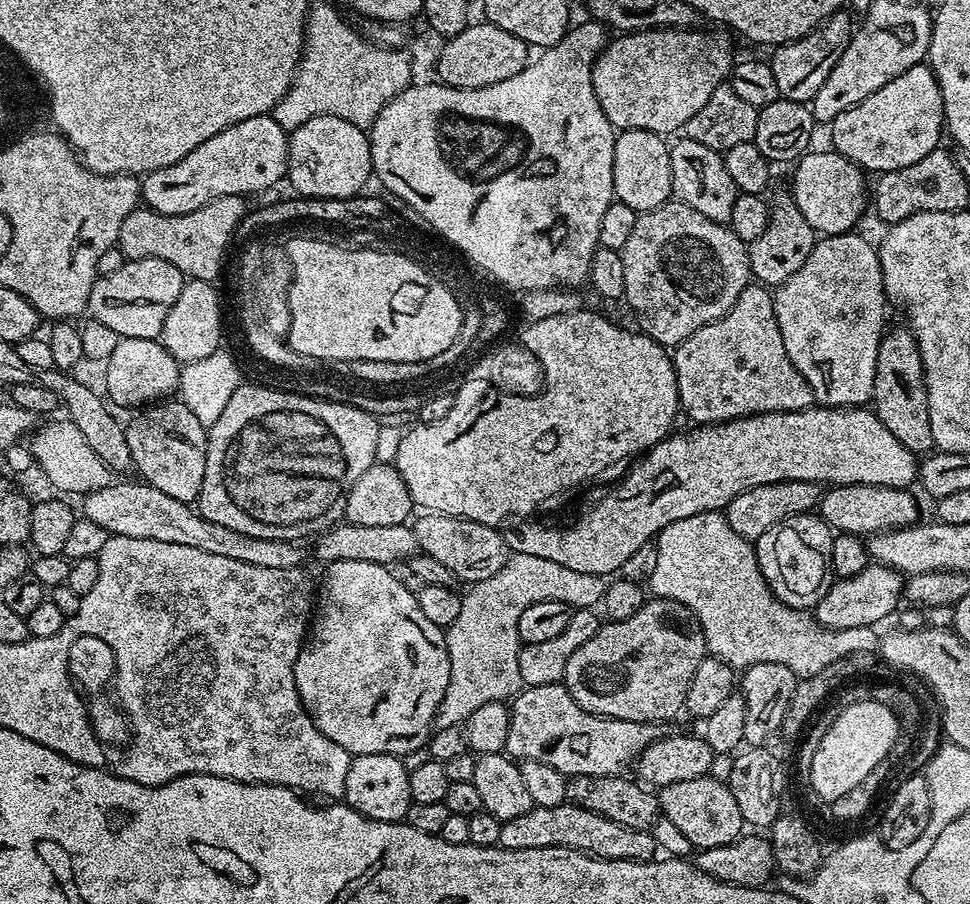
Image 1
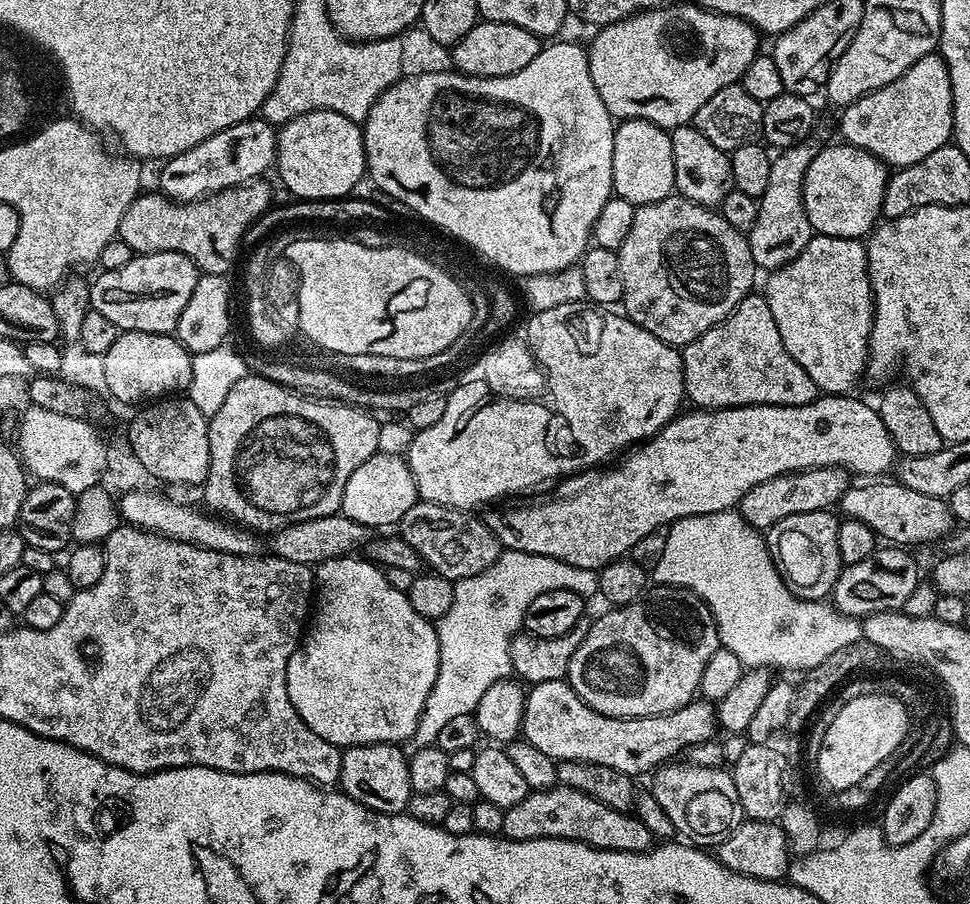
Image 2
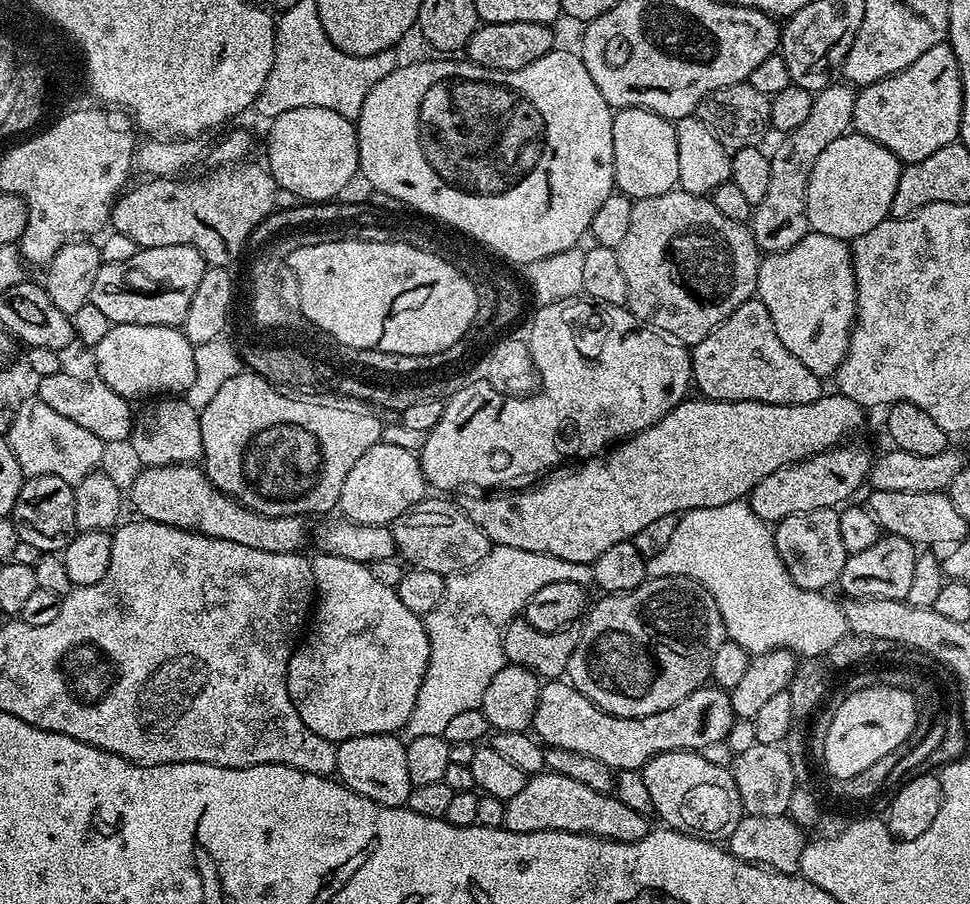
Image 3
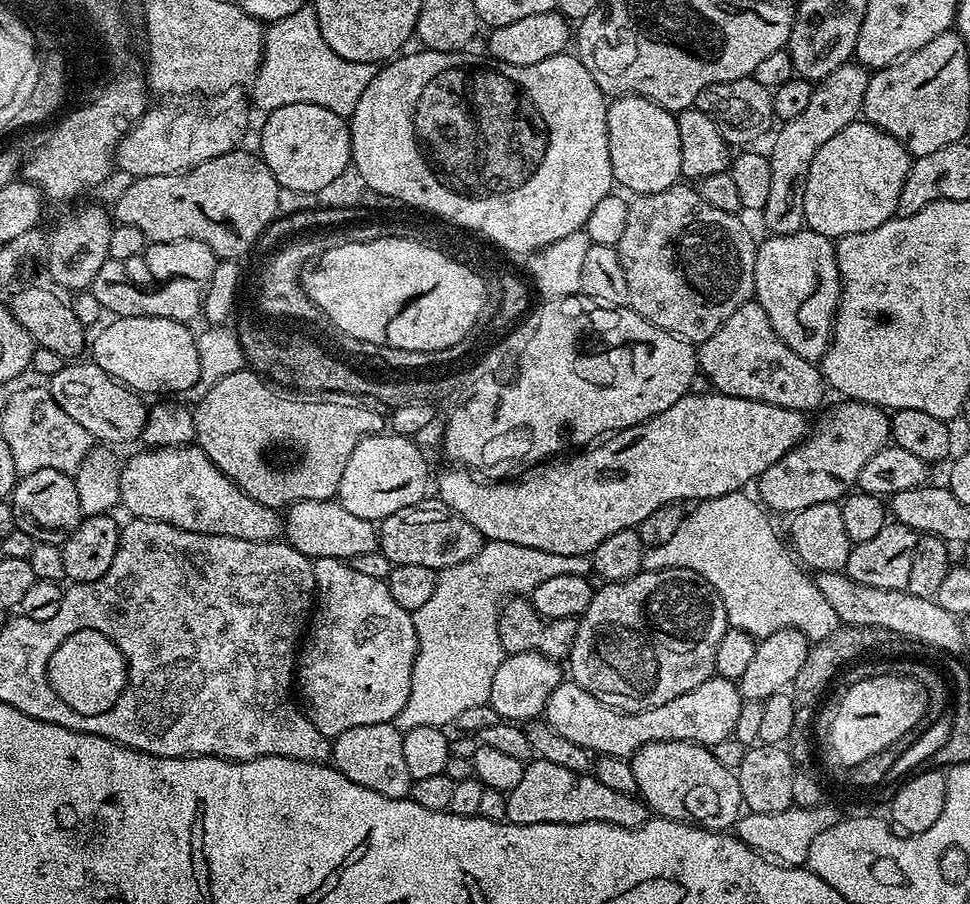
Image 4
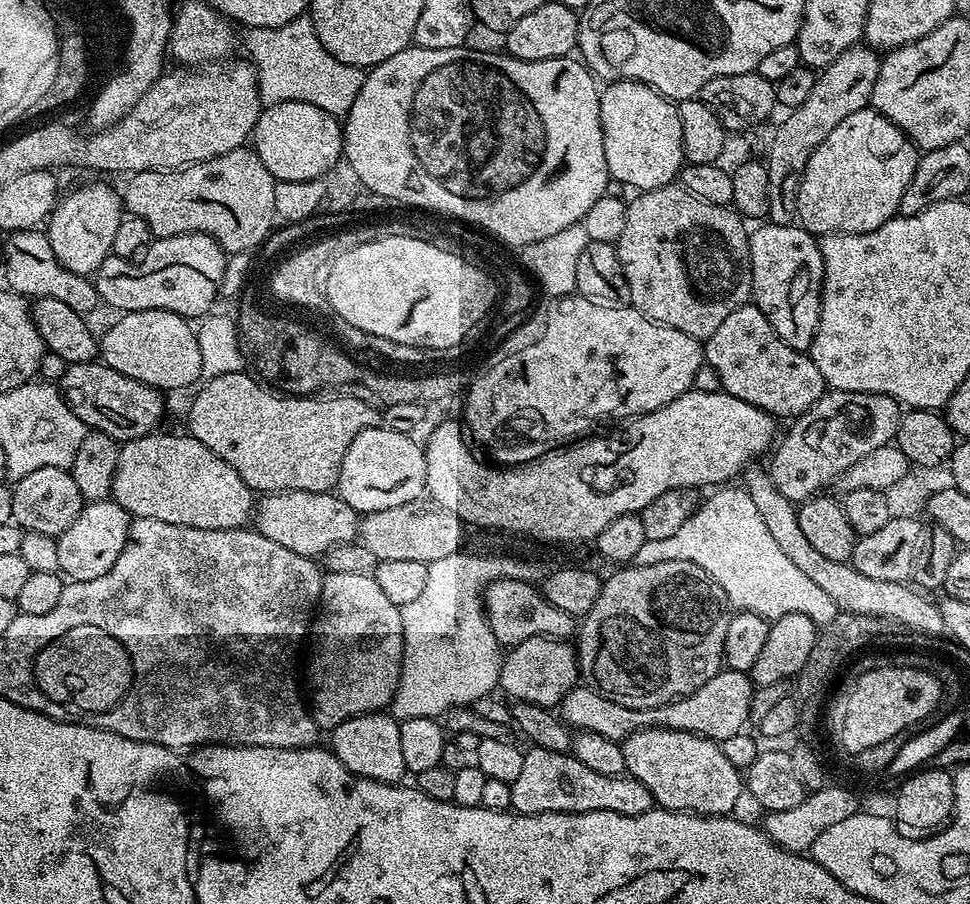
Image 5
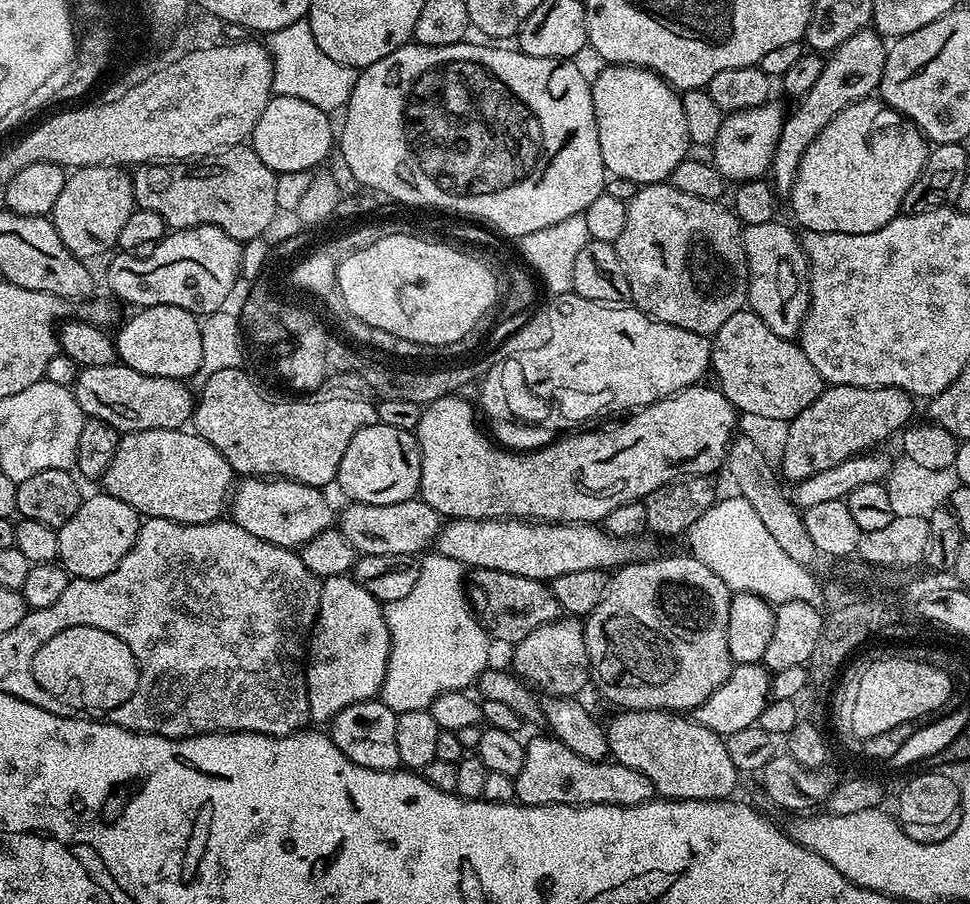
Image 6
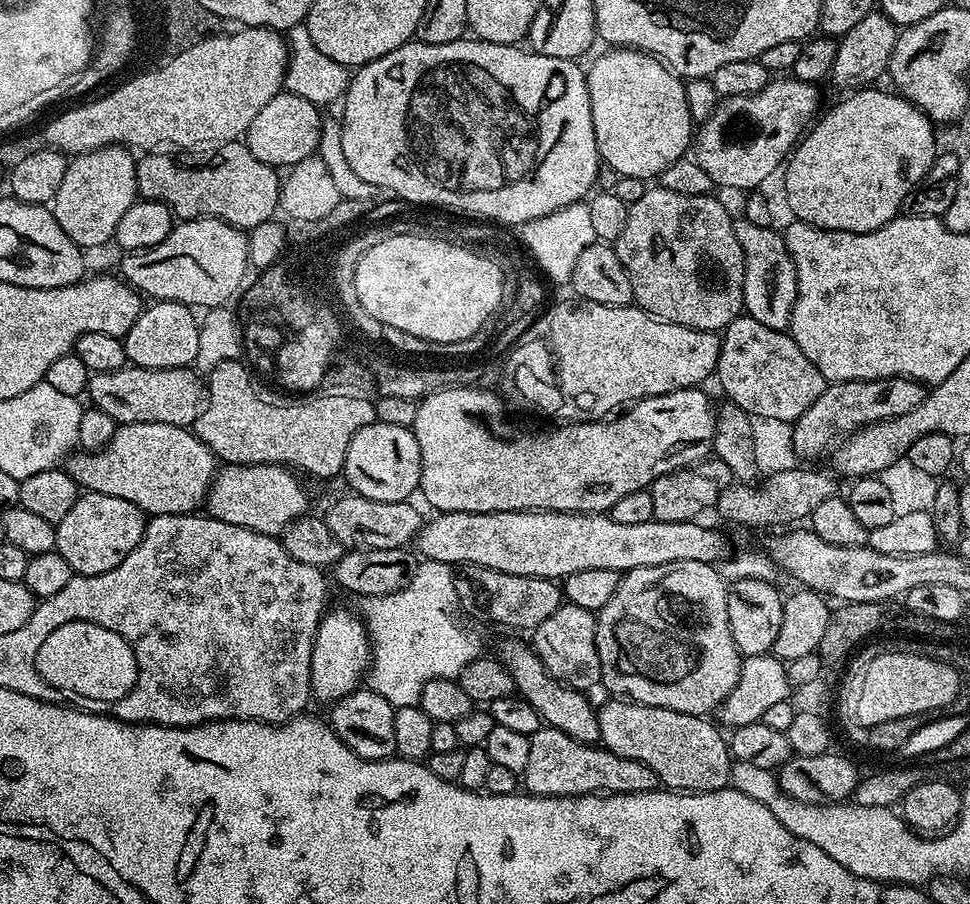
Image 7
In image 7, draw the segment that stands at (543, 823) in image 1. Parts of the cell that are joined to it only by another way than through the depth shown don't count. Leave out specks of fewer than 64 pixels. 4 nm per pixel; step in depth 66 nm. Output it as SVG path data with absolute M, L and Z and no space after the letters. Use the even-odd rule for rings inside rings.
M541 726L534 735L529 736L530 754L526 770L522 773L522 784L534 796L595 796L614 792L655 792L661 787L660 776L650 766L634 758L622 758L608 748L593 744L583 744L557 728Z

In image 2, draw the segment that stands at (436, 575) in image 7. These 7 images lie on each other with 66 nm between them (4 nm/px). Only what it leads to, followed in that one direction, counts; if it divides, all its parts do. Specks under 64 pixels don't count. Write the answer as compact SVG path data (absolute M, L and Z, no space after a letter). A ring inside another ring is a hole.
M507 550L501 551L500 556L495 560L489 568L482 570L482 574L474 574L470 578L462 578L455 581L452 586L452 601L446 610L446 614L441 620L435 621L436 633L438 634L438 650L440 651L440 661L438 662L438 678L434 682L434 686L430 690L430 694L426 698L426 706L420 715L418 722L418 730L414 730L410 744L413 749L417 748L431 748L435 745L439 732L441 732L445 725L453 717L459 717L461 714L473 715L478 706L478 702L482 702L482 694L486 694L486 690L490 690L490 686L494 686L494 682L499 680L507 680L513 675L512 663L510 662L510 642L513 636L521 631L524 623L524 615L526 614L526 606L530 606L530 602L534 602L534 598L538 598L538 594L542 594L546 590L574 590L574 594L583 596L585 598L591 597L591 592L595 593L598 588L598 576L593 569L579 568L578 566L570 566L565 560L558 558L550 558L542 554L526 554L525 552L509 552Z

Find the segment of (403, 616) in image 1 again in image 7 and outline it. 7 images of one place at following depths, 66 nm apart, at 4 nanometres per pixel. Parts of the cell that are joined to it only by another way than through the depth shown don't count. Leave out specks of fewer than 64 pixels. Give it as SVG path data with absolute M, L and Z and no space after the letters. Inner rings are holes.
M342 608L325 611L320 618L320 625L314 638L312 647L312 696L315 699L335 702L341 700L346 694L361 687L366 673L372 662L372 642L368 638L368 626L359 615L354 616Z

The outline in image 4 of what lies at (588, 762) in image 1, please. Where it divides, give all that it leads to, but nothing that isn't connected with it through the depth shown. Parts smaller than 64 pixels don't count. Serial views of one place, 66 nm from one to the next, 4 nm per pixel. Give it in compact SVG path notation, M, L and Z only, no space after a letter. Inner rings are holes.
M713 674L706 682L702 682L702 686L694 686L694 690L686 690L686 694L678 694L678 698L670 698L670 702L662 702L662 706L654 706L650 710L641 712L620 712L616 708L606 706L606 702L598 702L594 694L582 690L582 686L578 686L575 680L568 678L557 686L554 694L550 694L542 716L559 736L588 749L589 753L599 754L601 757L631 758L649 742L685 740L691 744L711 746L723 740L733 739L733 732L738 726L738 714L744 702L745 699L740 695L740 686L737 681Z

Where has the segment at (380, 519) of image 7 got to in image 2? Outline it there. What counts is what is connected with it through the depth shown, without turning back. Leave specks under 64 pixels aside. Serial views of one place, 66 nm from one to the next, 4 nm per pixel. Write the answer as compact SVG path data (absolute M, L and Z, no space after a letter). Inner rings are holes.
M418 502L406 510L398 525L398 535L412 546L421 561L437 576L453 582L482 574L501 554L498 538L476 514L465 514L458 508Z

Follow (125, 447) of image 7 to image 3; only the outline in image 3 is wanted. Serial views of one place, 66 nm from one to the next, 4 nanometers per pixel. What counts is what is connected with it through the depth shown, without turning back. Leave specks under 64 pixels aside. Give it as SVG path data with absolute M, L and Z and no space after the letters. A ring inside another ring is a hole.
M195 463L154 465L142 467L130 489L132 504L136 507L135 515L145 520L162 522L175 528L186 528L193 532L202 532L206 536L222 538L226 542L238 542L238 546L250 546L254 550L270 550L274 554L300 552L304 539L309 539L310 528L298 516L263 516L238 501L232 500L225 492L219 492L208 480L208 473Z

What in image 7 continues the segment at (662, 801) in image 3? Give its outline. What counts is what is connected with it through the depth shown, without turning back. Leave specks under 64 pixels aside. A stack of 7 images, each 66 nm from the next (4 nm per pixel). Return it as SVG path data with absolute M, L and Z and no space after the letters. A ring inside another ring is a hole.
M608 698L604 705L599 705L596 717L599 743L622 758L634 758L650 766L660 776L665 789L713 792L729 787L734 763L730 744L720 737L721 729L715 723L712 725L711 719L638 704L627 698Z

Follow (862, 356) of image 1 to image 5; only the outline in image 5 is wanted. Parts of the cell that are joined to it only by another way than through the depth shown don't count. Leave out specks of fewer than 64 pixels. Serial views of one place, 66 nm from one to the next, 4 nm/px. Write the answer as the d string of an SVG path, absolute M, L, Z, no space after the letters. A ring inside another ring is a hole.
M764 222L751 229L748 245L752 267L751 299L762 310L762 314L766 314L766 322L774 326L774 334L778 334L778 338L782 338L786 346L807 353L812 347L812 339L820 321L820 294L824 286L824 263L819 239L796 222L791 224Z

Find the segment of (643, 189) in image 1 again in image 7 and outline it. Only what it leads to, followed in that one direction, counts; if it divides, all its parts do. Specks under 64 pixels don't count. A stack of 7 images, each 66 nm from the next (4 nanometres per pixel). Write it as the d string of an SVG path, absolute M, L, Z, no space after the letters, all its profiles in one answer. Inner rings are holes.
M619 46L609 47L608 52L604 52L592 65L587 65L586 75L588 77L588 93L590 94L590 114L594 122L594 138L596 139L596 149L600 151L601 161L605 165L608 164L620 176L629 176L632 180L652 180L655 181L662 174L662 170L666 170L666 166L670 166L670 162L685 159L687 150L694 140L694 121L688 103L686 102L686 94L684 93L685 81L677 76L663 60L657 60L655 56L650 56L646 52L639 52L636 48L621 48Z

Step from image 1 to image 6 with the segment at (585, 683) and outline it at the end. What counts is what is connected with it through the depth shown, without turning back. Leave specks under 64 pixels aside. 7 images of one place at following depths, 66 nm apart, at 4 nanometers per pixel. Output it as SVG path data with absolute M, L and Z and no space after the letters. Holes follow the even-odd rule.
M691 554L683 555L664 556L661 560L645 558L637 563L625 564L623 568L615 569L608 577L608 590L604 597L600 599L596 609L583 621L586 654L592 663L591 679L594 684L600 687L601 694L610 703L617 704L615 706L617 709L654 710L659 708L661 710L671 710L677 714L683 713L685 710L694 710L699 704L706 702L706 698L710 698L710 694L714 694L714 690L718 690L718 686L722 686L722 682L726 682L726 678L732 673L734 665L730 658L730 646L726 642L726 626L730 618L730 602L733 593L722 582L722 578L718 578L718 574L714 574L714 570L710 570Z

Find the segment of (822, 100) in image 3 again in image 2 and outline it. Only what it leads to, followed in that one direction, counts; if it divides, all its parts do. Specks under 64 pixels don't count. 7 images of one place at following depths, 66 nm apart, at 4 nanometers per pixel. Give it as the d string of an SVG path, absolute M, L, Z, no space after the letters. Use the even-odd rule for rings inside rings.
M804 146L785 148L772 156L770 179L766 182L766 190L758 197L758 218L746 234L757 269L775 270L794 262L794 258L806 250L806 242L813 238L814 233L804 209L804 179L812 157L813 153L807 152Z

